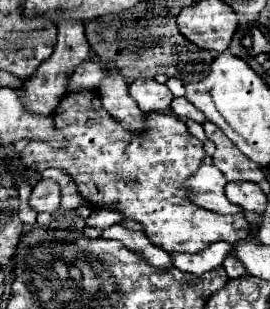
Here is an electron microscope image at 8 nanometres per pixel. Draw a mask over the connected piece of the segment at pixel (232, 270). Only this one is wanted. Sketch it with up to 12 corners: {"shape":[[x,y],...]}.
{"shape":[[233,253],[227,255],[223,267],[229,277],[245,275],[241,265]]}

